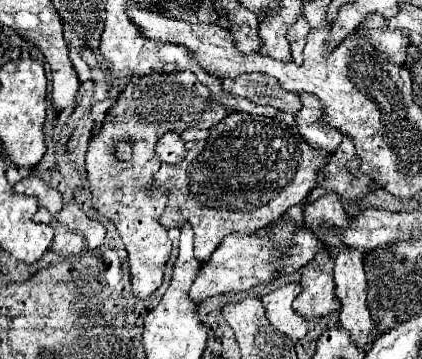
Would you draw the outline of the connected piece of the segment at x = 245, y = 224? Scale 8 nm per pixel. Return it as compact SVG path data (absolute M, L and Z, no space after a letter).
M241 112L227 114L219 124L209 130L209 138L185 144L185 158L181 164L161 164L153 176L149 188L167 190L167 208L161 216L161 224L169 228L181 228L191 224L195 232L195 252L199 262L207 262L219 242L231 232L251 234L259 228L267 228L271 222L281 218L289 206L301 204L305 196L317 186L315 178L325 166L327 154L311 148L295 126L289 128L283 120L271 120L267 116L249 116Z

